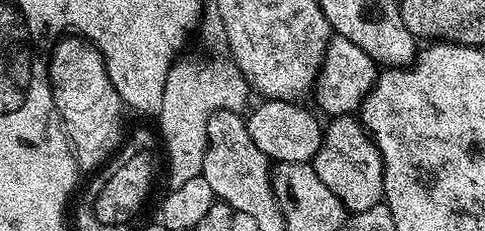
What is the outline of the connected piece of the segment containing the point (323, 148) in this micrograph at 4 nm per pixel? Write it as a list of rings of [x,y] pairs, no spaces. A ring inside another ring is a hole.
[[[355,115],[338,116],[329,119],[327,123],[318,154],[310,161],[312,168],[349,213],[370,210],[370,206],[384,199],[384,159]]]

